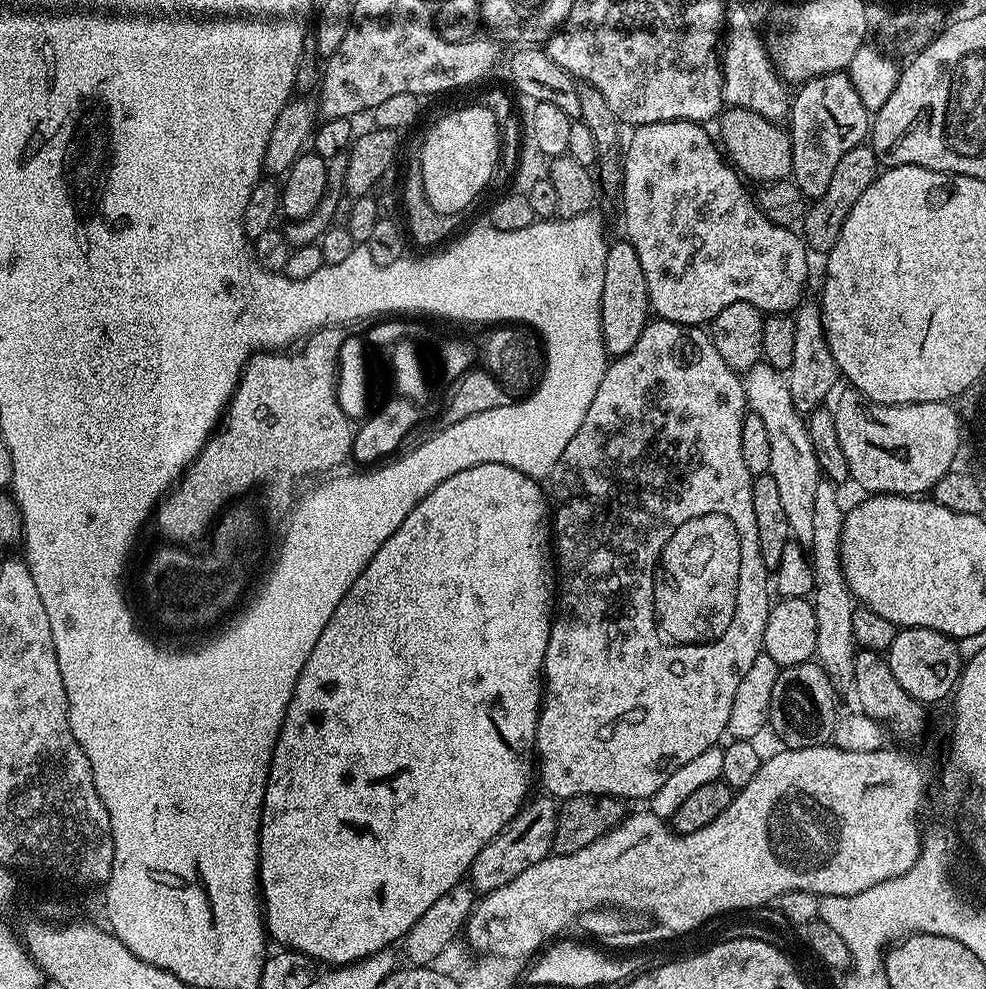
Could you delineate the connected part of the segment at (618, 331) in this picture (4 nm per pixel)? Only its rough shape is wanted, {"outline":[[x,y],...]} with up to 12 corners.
{"outline":[[627,240],[604,254],[600,331],[611,357],[650,318],[646,278]]}

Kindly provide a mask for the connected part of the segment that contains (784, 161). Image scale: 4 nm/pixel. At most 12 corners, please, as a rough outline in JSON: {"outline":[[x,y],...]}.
{"outline":[[725,107],[719,143],[741,177],[791,177],[794,140],[775,120]]}

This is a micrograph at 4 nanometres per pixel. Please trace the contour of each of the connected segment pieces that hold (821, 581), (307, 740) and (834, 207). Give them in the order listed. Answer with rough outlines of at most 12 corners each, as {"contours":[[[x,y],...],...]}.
{"contours":[[[821,479],[810,599],[815,659],[837,697],[854,697],[854,610],[840,561],[846,508]],[[446,478],[322,630],[271,939],[403,941],[534,784],[541,485]],[[862,142],[842,154],[826,194],[804,213],[802,239],[826,254],[854,202],[876,181]]]}

